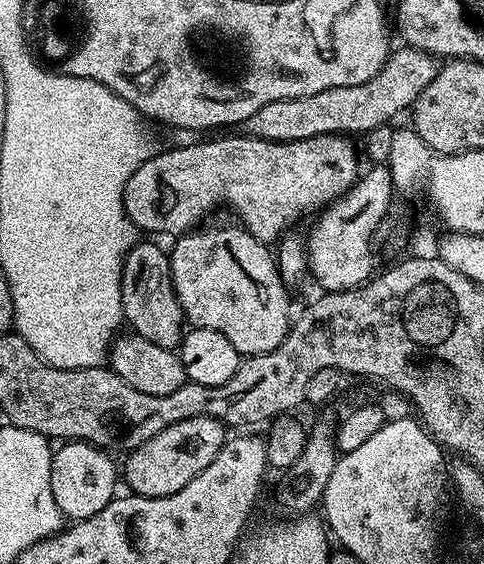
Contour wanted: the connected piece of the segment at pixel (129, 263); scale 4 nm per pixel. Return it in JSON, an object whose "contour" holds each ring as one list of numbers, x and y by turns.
{"contour":[[135,242,122,266,122,317,133,334,160,345,160,349,178,351,187,330,186,315,182,312,172,283,172,269,167,248,154,243]]}

